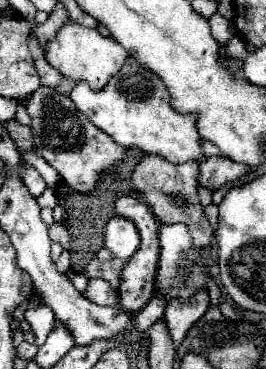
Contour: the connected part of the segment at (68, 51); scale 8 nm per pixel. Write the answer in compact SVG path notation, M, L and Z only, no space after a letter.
M68 20L56 34L56 38L46 46L46 60L50 66L54 66L62 76L74 82L78 80L88 82L90 88L96 92L102 90L104 84L108 84L114 74L120 72L128 56L130 54L124 48L120 48L120 44L116 44L112 38L104 38L98 30L80 26L74 20Z

